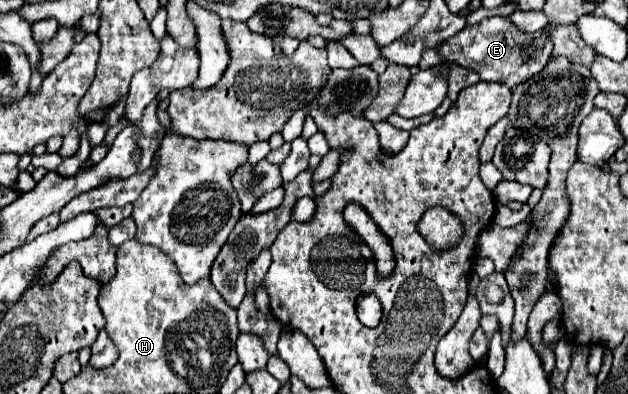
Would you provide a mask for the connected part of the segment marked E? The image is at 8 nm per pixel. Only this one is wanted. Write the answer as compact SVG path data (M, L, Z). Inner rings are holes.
M494 16L482 20L480 24L466 26L452 38L444 40L436 50L444 60L478 72L486 82L500 82L508 88L514 88L520 82L536 76L546 66L546 62L550 60L552 44L548 40L548 34L524 34L508 18Z

